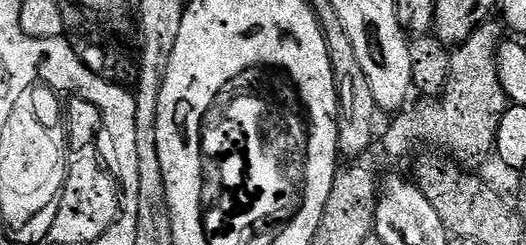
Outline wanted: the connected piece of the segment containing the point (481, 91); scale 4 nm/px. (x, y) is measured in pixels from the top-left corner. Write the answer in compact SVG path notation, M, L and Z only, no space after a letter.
M484 22L465 43L451 52L449 79L438 97L421 98L421 103L413 102L411 106L401 110L393 118L397 119L389 125L388 132L384 135L384 151L390 158L400 159L403 155L410 154L412 147L418 146L419 143L425 143L428 147L448 147L447 154L465 169L479 168L480 164L490 158L498 137L498 125L510 106L508 94L502 89L502 81L498 77L496 51L502 42L502 36L500 36L502 27L499 22L497 23Z

